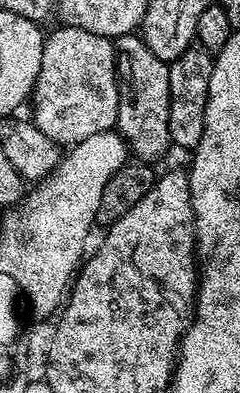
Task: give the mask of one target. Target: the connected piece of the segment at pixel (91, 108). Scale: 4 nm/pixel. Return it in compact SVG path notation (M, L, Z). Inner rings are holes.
M60 24L58 28L46 34L29 108L35 112L33 122L37 128L60 147L70 147L89 139L89 135L110 133L116 128L119 78L115 76L112 38L72 25Z

